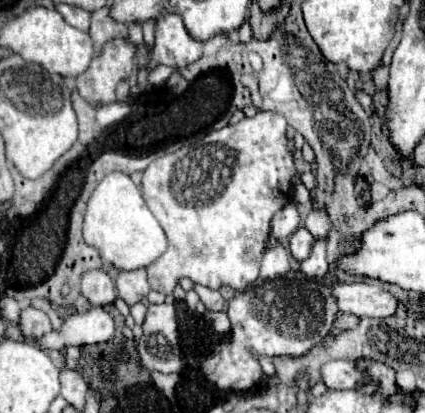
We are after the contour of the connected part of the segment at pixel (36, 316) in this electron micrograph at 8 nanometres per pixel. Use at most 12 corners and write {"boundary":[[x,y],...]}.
{"boundary":[[27,306],[19,328],[25,336],[39,340],[53,330],[43,310]]}

